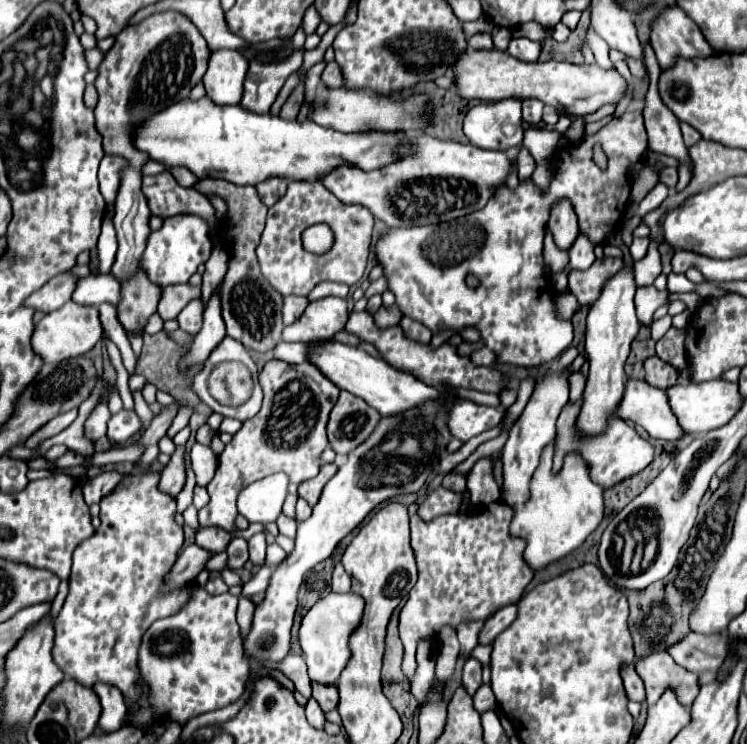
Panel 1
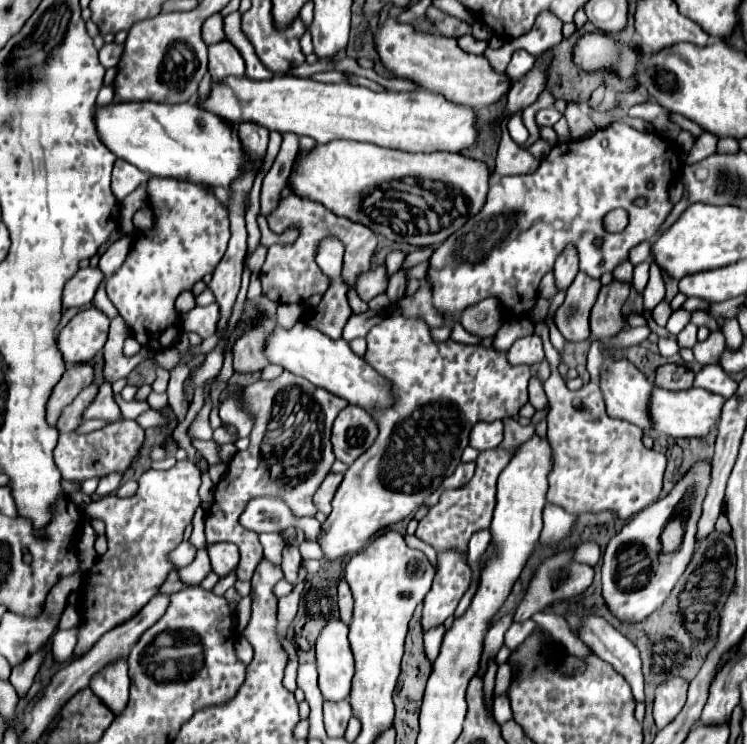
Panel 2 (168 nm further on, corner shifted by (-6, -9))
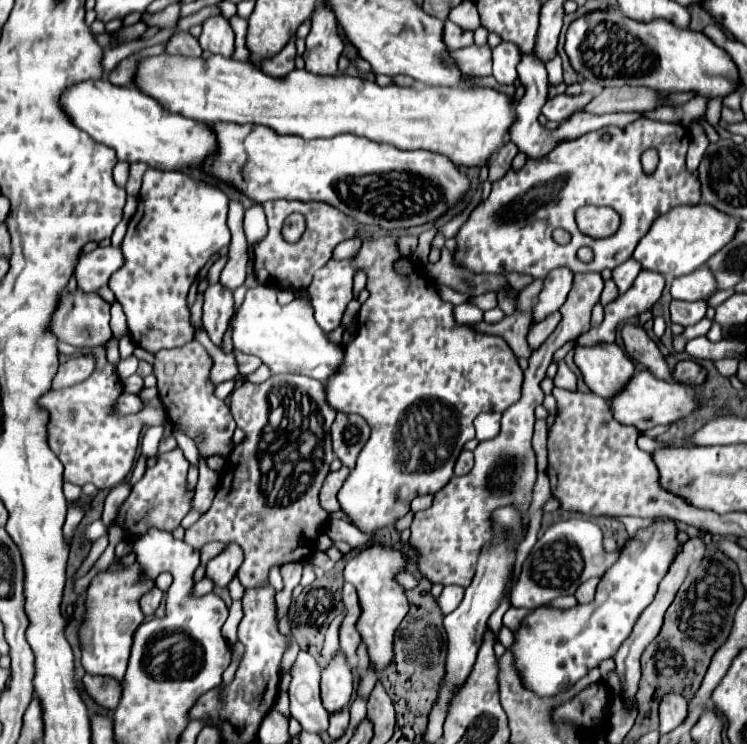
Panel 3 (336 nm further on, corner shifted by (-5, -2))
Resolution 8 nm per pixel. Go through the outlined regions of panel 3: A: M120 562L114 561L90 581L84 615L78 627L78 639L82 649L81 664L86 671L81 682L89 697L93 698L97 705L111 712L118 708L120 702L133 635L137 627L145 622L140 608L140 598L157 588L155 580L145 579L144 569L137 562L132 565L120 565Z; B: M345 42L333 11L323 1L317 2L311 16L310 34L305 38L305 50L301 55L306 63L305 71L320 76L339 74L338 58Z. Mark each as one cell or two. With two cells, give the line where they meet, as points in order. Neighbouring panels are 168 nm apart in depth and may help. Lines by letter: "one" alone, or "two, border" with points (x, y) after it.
A: two, border (86, 674), (102, 675), (122, 682)
B: one

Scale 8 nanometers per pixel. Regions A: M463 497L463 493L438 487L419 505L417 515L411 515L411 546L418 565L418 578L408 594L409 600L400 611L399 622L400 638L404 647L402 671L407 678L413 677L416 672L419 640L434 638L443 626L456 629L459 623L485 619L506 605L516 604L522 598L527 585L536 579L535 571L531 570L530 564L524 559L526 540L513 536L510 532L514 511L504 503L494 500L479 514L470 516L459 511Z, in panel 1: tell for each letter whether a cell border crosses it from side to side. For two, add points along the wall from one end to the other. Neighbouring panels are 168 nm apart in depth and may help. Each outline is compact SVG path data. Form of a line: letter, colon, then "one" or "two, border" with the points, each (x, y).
A: two, border (459, 512), (440, 515), (429, 521), (421, 520), (417, 514)

